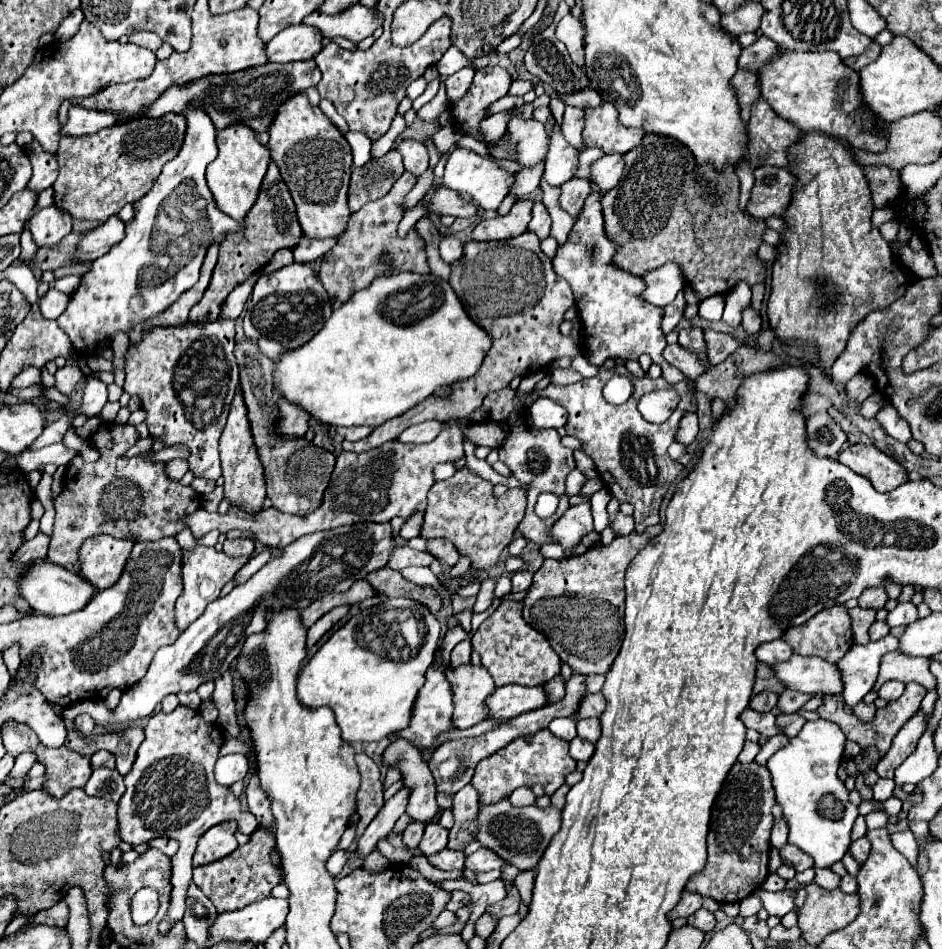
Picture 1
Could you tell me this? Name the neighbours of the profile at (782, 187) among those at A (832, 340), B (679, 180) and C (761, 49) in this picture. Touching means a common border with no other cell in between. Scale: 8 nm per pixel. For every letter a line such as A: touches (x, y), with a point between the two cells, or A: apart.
A: touches (791, 190)
B: touches (752, 216)
C: apart

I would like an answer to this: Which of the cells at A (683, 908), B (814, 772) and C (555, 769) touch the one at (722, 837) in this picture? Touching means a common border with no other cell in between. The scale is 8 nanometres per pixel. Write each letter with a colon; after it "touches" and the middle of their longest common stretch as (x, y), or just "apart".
A: touches (694, 892)
B: touches (771, 782)
C: apart

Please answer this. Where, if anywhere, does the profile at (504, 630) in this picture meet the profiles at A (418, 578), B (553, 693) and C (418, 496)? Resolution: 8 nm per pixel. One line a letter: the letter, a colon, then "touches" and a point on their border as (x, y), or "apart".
A: apart
B: touches (551, 679)
C: apart

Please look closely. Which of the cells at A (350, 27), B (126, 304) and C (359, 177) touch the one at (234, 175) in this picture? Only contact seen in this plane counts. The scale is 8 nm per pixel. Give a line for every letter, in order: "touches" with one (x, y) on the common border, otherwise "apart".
A: apart
B: touches (208, 184)
C: apart

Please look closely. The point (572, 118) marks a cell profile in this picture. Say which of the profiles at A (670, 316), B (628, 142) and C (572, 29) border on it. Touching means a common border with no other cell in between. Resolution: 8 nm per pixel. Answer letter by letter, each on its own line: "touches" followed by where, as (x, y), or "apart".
A: apart
B: touches (583, 127)
C: apart

